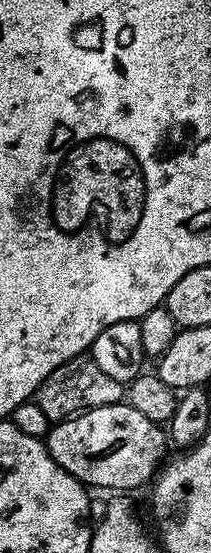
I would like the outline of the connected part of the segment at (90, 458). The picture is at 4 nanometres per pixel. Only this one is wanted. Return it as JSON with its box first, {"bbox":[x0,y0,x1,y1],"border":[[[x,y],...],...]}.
{"bbox":[44,400,168,492],"border":[[[126,400],[108,404],[104,408],[83,410],[72,418],[53,423],[44,441],[52,460],[56,460],[56,464],[60,464],[64,472],[71,474],[87,488],[99,486],[102,490],[114,490],[110,492],[126,492],[122,490],[134,490],[142,485],[145,487],[163,465],[167,457],[166,446],[168,447],[168,438],[163,427],[148,420],[147,416],[130,406]]]}

